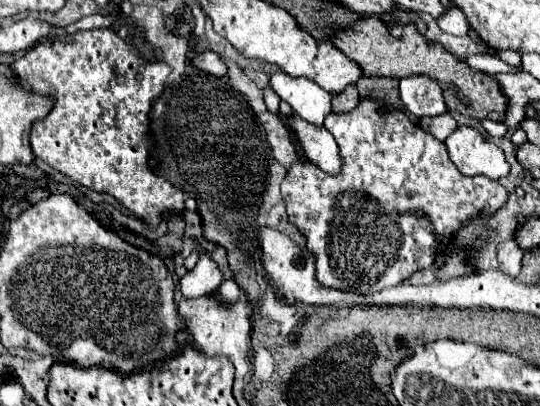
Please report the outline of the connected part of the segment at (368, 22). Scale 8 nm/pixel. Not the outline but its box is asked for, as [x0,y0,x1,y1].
[337,17,509,121]

